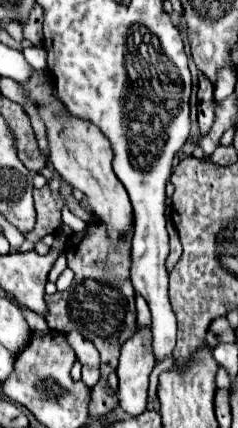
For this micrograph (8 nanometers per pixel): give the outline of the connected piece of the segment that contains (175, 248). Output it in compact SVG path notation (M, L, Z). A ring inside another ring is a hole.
M167 220L167 230L169 230L169 258L167 258L165 266L171 272L179 260L179 256L181 256L181 242L179 242L179 234L177 234L171 220Z

